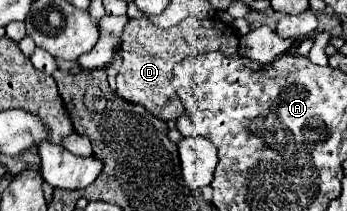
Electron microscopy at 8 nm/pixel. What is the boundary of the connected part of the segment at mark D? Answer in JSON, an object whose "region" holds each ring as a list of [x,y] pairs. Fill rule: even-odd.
{"region":[[[139,17],[139,19],[129,19],[129,23],[121,33],[123,65],[117,75],[117,93],[131,103],[143,105],[147,111],[151,111],[155,117],[163,121],[177,119],[185,111],[175,89],[173,91],[171,87],[173,65],[175,69],[175,65],[187,57],[197,57],[197,55],[215,53],[215,51],[245,65],[243,57],[239,57],[237,53],[239,37],[231,25],[225,25],[215,17],[207,17],[199,21],[193,17],[187,17],[176,26],[173,26],[173,29],[157,29],[155,25],[151,25],[147,17]]]}

